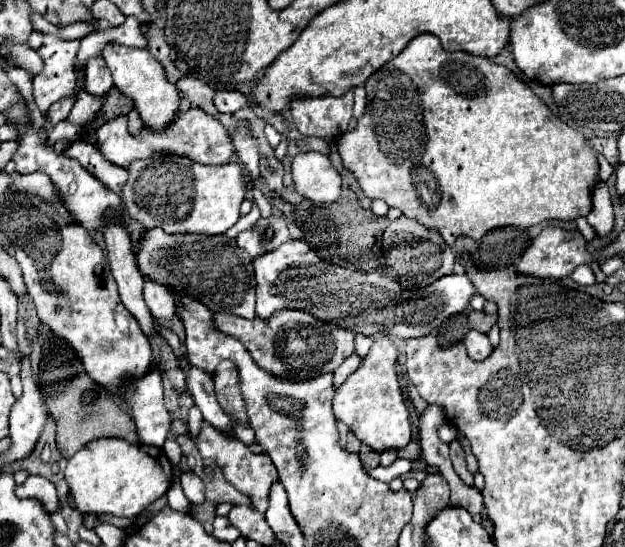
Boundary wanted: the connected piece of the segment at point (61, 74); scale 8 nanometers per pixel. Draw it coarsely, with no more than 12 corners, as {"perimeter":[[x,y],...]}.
{"perimeter":[[45,34],[33,78],[41,114],[77,90],[79,40]]}

